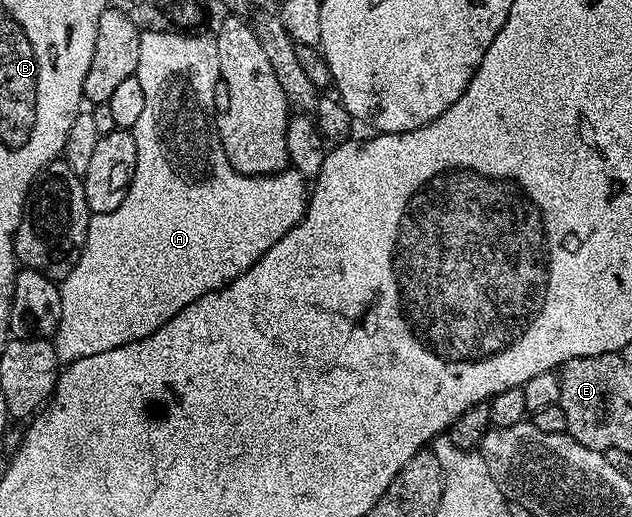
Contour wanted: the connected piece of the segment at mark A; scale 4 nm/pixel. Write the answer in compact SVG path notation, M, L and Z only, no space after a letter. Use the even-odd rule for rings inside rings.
M144 31L140 34L140 46L138 47L138 67L136 78L142 83L142 91L146 95L146 104L142 110L142 116L138 123L134 123L131 132L134 135L134 147L138 147L138 159L134 167L134 179L132 188L126 191L126 199L114 207L114 211L105 213L94 213L89 216L88 230L86 231L86 243L80 252L78 263L59 282L60 294L62 295L62 319L56 329L54 344L56 356L61 362L77 361L86 355L98 355L100 351L114 351L114 347L122 347L126 343L134 343L162 327L178 311L182 311L194 299L202 295L214 292L234 279L242 275L250 267L296 226L304 218L304 210L308 207L307 198L301 197L300 188L306 185L306 178L297 169L281 169L279 173L269 173L262 177L251 177L232 166L226 159L224 144L220 142L220 134L216 132L216 115L218 112L218 86L220 80L220 55L216 52L216 43L211 36L192 37L188 31L169 31L159 33L158 31Z

